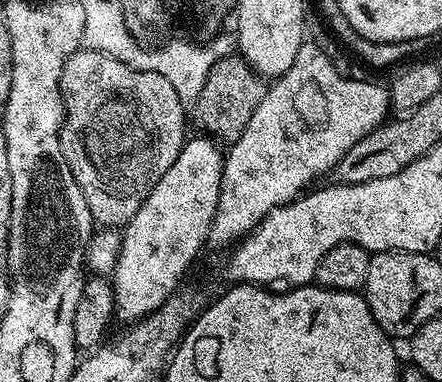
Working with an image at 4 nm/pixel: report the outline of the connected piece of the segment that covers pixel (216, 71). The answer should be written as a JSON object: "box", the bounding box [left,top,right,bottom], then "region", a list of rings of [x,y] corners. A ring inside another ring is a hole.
{"box":[193,54,267,144],"region":[[[237,54],[219,59],[211,68],[209,76],[201,90],[199,96],[194,99],[193,106],[195,106],[195,118],[193,114],[193,122],[202,129],[202,133],[210,137],[222,140],[224,143],[230,144],[240,138],[241,132],[245,130],[249,119],[256,111],[256,106],[264,98],[264,92],[267,84],[263,76],[256,73],[254,69],[244,59]]]}

